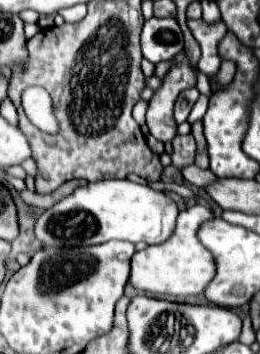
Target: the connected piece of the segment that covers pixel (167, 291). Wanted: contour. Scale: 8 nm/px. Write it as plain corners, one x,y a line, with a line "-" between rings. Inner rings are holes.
203,205
189,207
179,213
179,219
175,223
175,235
167,239
167,243
145,247
143,251
137,251
131,257
131,277
129,283
147,295
155,297
191,297
205,291
207,283
215,275
215,263
207,249
197,239
197,229
203,221
211,219
213,213
207,211

